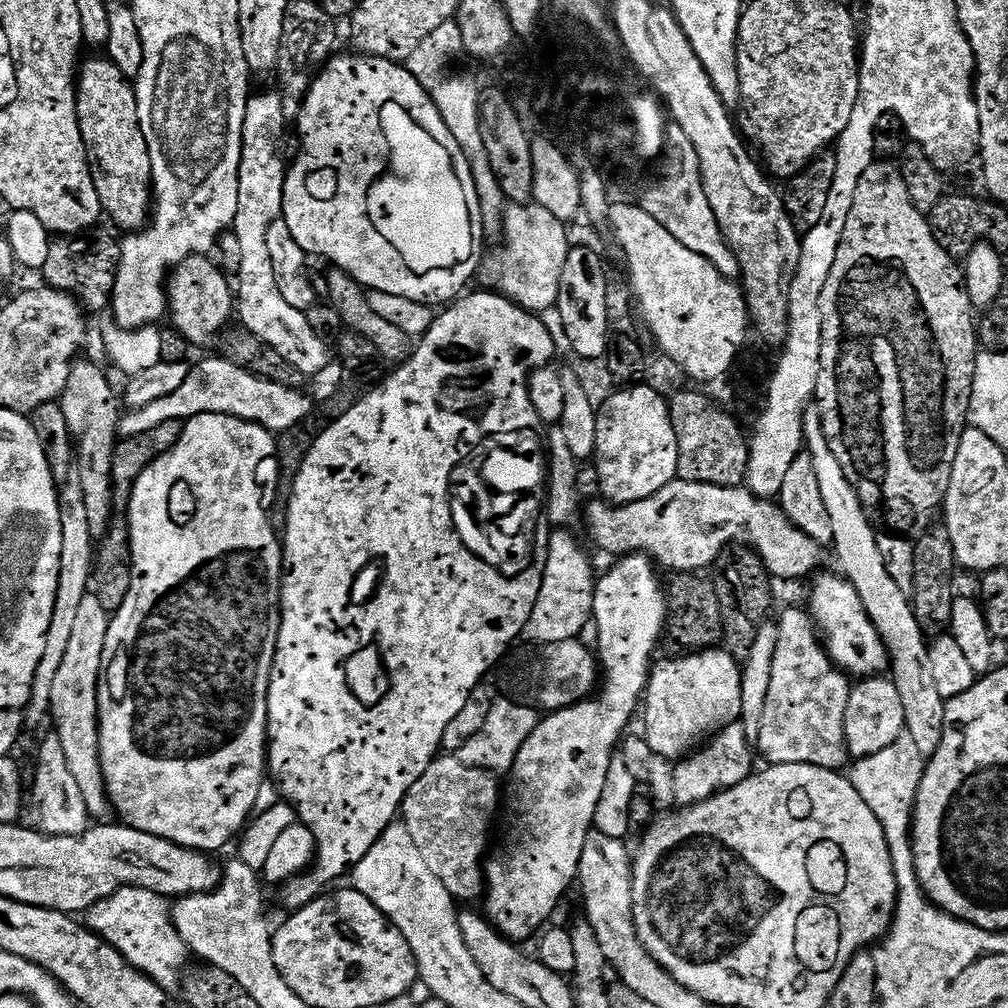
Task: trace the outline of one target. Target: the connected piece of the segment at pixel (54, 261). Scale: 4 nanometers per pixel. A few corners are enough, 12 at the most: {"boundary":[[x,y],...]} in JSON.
{"boundary":[[53,239],[43,283],[89,313],[112,302],[120,240]]}

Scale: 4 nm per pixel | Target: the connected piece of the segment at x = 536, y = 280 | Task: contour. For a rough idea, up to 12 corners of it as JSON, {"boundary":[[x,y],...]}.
{"boundary":[[534,202],[505,207],[504,256],[485,289],[527,312],[557,307],[565,221]]}

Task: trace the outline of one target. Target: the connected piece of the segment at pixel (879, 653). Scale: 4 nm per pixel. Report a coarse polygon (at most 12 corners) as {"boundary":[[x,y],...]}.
{"boundary":[[817,575],[806,603],[835,667],[887,673],[888,651],[843,575]]}

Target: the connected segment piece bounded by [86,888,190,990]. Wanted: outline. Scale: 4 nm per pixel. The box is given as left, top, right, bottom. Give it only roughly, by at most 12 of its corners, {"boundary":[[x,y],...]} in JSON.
{"boundary":[[119,888],[86,924],[160,988],[190,953],[156,892]]}

